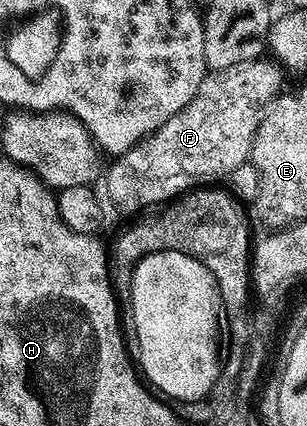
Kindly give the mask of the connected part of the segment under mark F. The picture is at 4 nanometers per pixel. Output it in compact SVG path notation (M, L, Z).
M266 57L239 63L226 71L205 75L195 97L182 110L171 115L156 131L141 139L129 151L111 160L112 168L104 179L104 187L108 190L107 202L112 202L124 211L140 213L145 209L155 208L155 203L167 204L201 185L215 184L215 179L227 180L230 169L238 169L238 165L249 162L254 133L262 121L264 111L271 105L272 100L281 94L280 75L282 76L281 68Z

